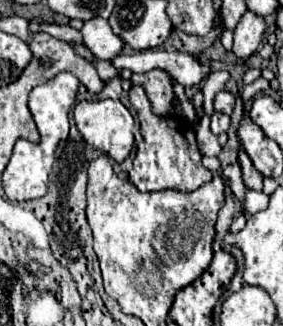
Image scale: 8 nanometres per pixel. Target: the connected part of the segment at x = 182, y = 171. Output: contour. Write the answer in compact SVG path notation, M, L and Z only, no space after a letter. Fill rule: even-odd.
M142 86L130 88L130 102L138 110L138 120L140 120L142 138L144 138L144 146L136 150L134 168L130 170L130 182L140 192L154 192L154 190L166 190L166 188L192 192L212 180L212 172L206 170L200 162L202 154L196 148L196 138L190 122L178 116L156 116L152 112L150 100Z

